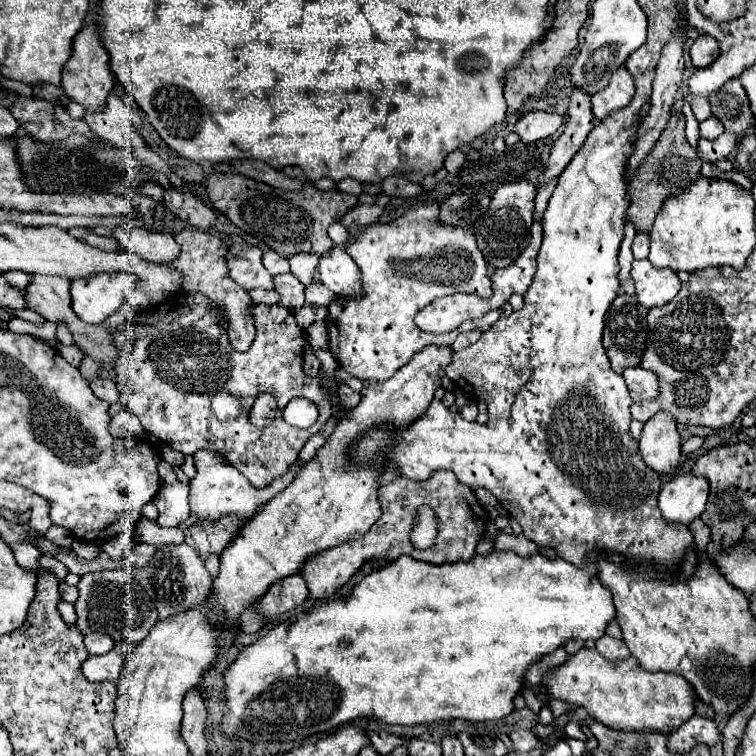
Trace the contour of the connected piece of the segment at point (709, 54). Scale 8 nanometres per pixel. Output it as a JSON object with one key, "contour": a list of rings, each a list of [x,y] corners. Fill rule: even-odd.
{"contour":[[[699,36],[693,42],[689,54],[691,54],[693,66],[705,68],[705,66],[709,66],[709,64],[713,64],[717,60],[717,56],[719,56],[719,42],[715,42],[715,38],[711,38],[711,36]]]}

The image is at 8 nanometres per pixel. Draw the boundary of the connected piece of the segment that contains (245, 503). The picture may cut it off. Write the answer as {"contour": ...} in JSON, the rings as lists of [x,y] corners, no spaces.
{"contour":[[[197,450],[193,454],[195,458],[195,468],[197,468],[197,476],[191,480],[191,494],[189,494],[189,506],[191,510],[199,516],[199,520],[209,518],[209,520],[217,520],[223,514],[239,514],[239,516],[251,516],[259,506],[263,506],[267,500],[271,500],[273,496],[277,496],[285,486],[289,486],[297,472],[301,470],[303,462],[295,460],[295,464],[291,464],[291,468],[287,470],[287,474],[283,478],[279,478],[279,482],[273,482],[267,488],[255,488],[251,486],[251,482],[247,482],[247,478],[243,478],[243,474],[239,474],[239,470],[235,470],[227,458],[223,458],[221,454],[215,454],[213,450]]]}

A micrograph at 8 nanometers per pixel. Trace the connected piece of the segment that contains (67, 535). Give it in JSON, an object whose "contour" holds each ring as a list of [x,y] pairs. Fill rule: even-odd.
{"contour":[[[51,526],[47,532],[45,532],[45,538],[59,544],[59,546],[71,546],[71,540],[73,540],[73,534],[63,528],[63,526]]]}

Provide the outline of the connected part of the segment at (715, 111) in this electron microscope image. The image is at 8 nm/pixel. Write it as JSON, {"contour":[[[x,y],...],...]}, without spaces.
{"contour":[[[739,78],[721,86],[719,92],[709,94],[711,114],[719,118],[727,132],[743,132],[755,126],[755,116],[749,108],[749,98]]]}

